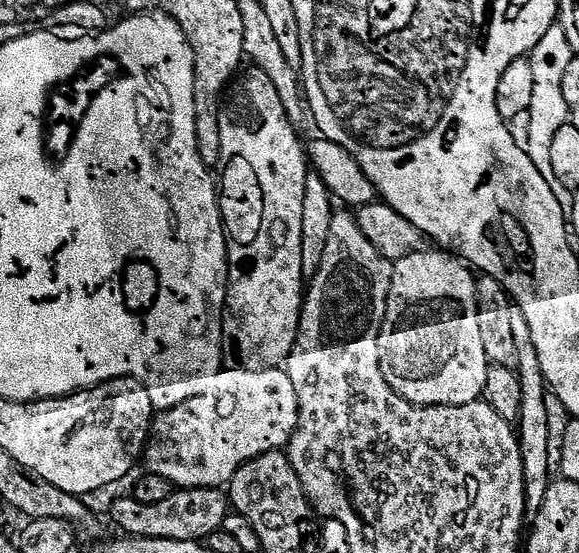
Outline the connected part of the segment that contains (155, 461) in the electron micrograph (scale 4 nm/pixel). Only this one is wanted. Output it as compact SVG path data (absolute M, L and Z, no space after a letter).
M235 369L231 374L234 375L227 380L226 386L219 390L211 388L192 400L184 400L184 404L161 411L153 419L144 447L145 469L149 473L163 477L174 488L183 490L222 488L232 481L236 471L246 462L251 462L261 454L282 452L289 447L298 428L298 397L285 369Z

